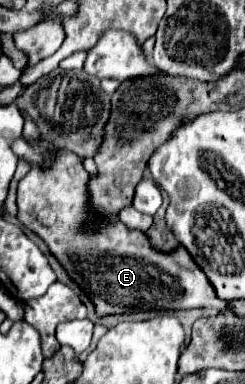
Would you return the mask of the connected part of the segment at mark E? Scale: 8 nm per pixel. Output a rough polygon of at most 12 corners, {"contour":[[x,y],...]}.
{"contour":[[68,149],[18,183],[18,219],[98,315],[216,307],[184,247],[88,223]]}

